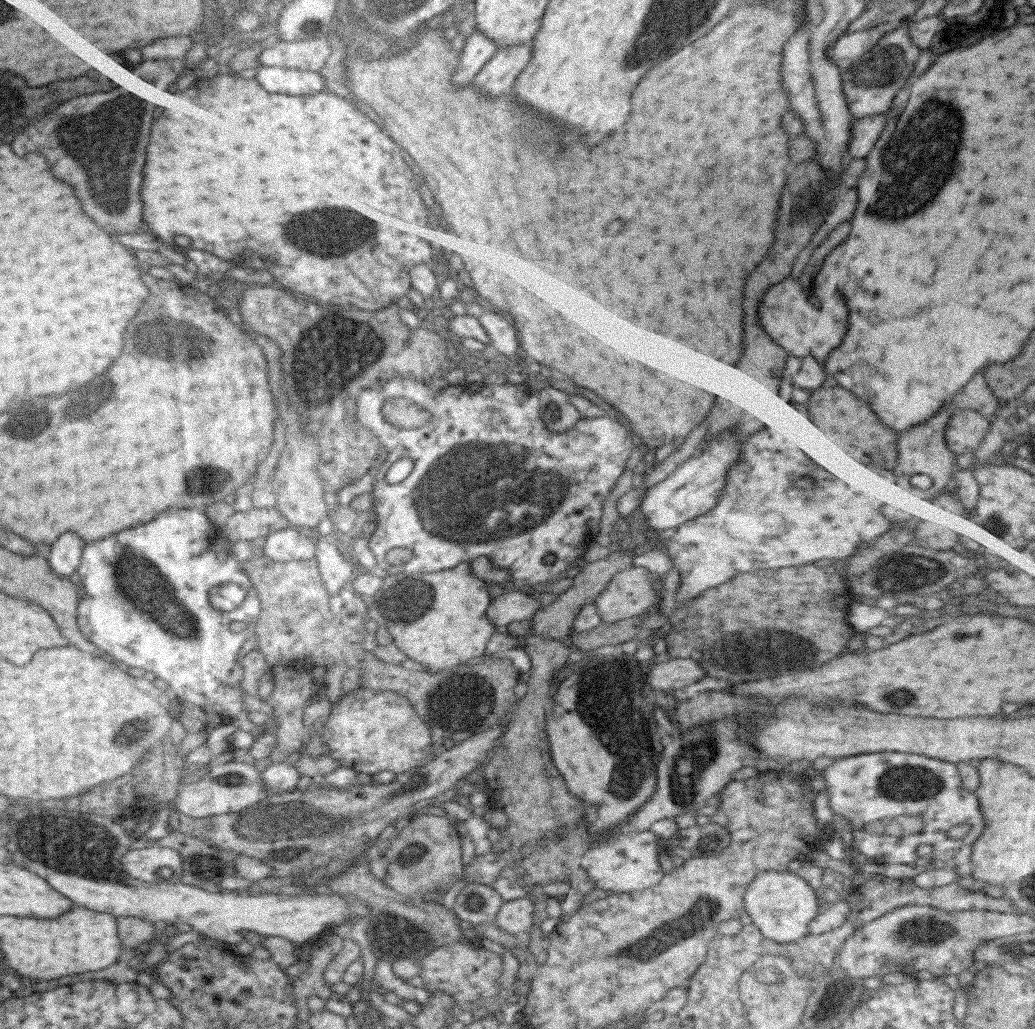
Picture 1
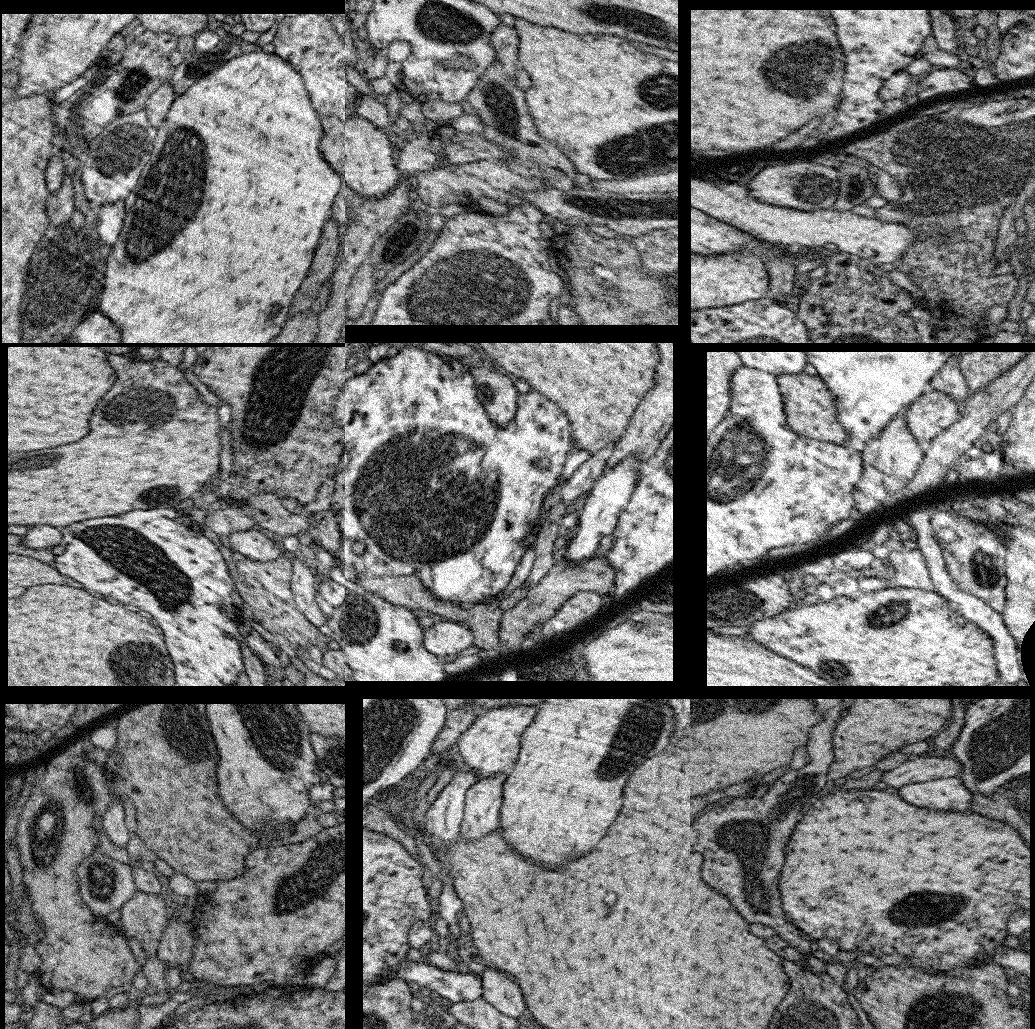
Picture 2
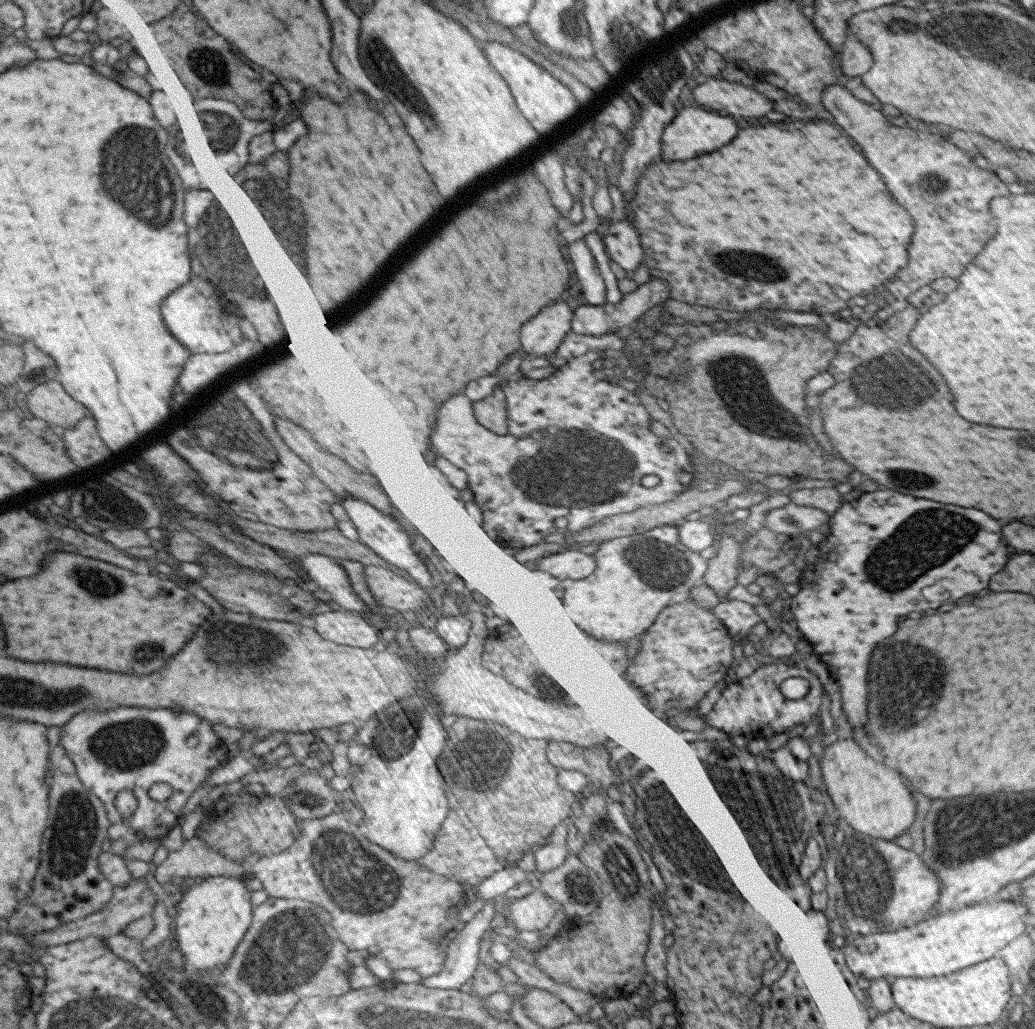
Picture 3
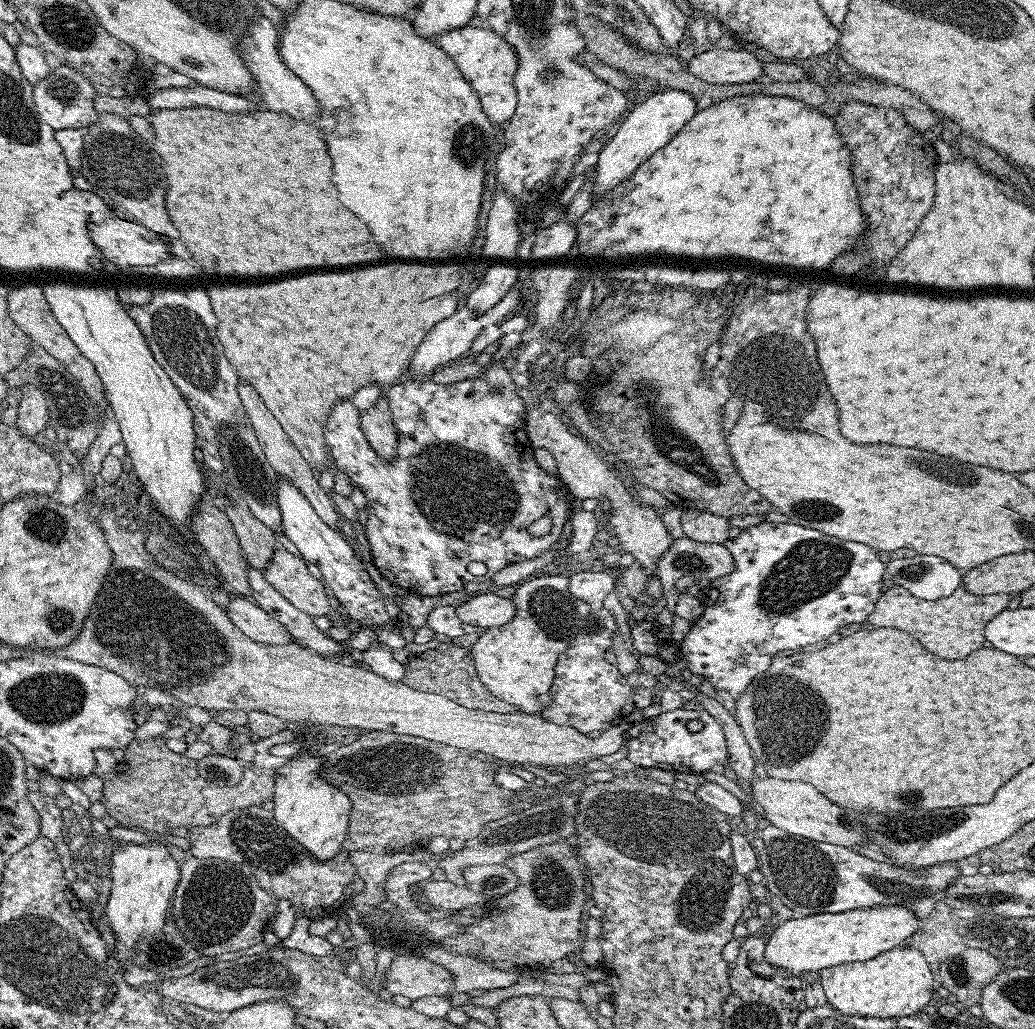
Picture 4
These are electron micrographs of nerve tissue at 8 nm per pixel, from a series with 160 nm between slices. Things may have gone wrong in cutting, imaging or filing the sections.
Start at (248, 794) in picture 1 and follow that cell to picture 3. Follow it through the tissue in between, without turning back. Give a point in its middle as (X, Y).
(866, 798)

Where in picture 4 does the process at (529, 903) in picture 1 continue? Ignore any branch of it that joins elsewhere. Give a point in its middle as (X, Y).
(442, 894)

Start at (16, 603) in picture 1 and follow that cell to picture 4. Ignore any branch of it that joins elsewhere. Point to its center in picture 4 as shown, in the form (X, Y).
(950, 627)

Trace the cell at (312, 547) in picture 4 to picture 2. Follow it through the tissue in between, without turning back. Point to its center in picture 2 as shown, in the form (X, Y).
(602, 506)

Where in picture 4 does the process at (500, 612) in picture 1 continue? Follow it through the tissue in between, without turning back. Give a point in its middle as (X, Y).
(489, 611)

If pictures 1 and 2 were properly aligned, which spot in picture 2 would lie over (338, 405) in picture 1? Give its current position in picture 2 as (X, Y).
(293, 422)

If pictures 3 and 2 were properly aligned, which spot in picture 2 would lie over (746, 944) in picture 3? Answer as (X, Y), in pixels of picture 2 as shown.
(919, 253)

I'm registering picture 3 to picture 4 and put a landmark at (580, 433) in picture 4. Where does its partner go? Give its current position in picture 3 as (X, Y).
(685, 420)

